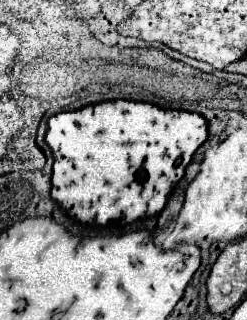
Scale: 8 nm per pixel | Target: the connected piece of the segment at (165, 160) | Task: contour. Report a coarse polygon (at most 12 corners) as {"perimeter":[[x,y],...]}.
{"perimeter":[[109,101],[49,119],[51,199],[87,225],[159,215],[199,113]]}

